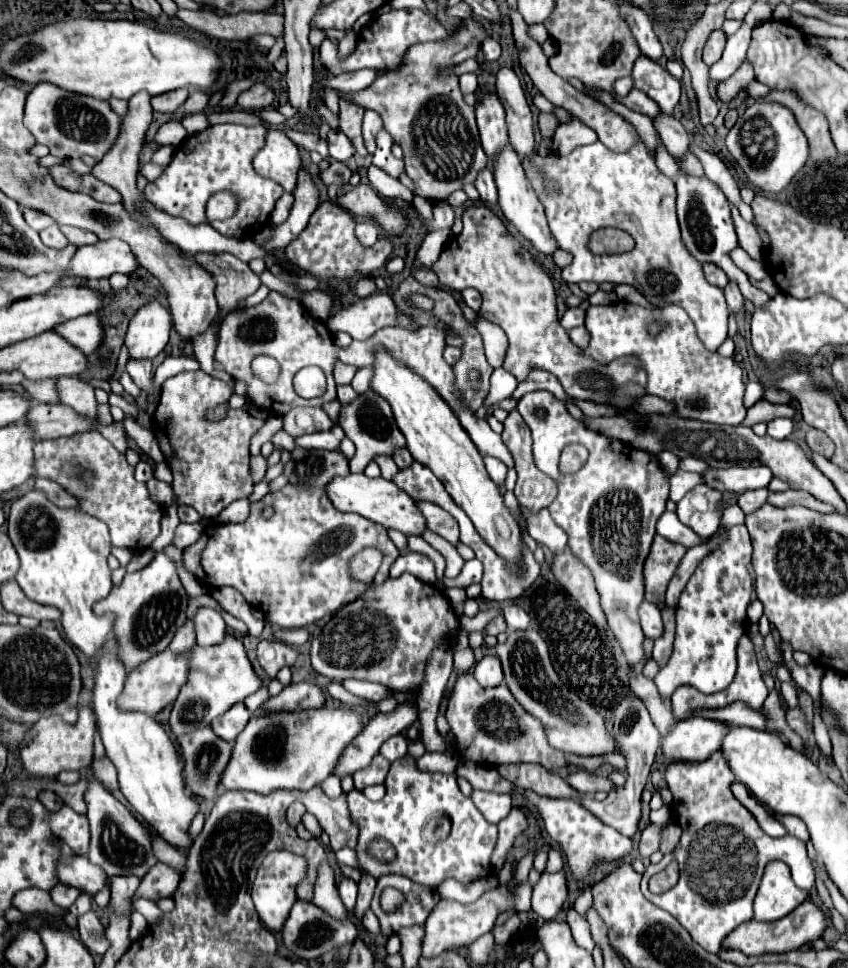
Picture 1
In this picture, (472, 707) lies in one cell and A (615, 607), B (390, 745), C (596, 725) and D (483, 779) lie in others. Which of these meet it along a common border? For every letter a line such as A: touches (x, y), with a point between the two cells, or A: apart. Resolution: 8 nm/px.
A: apart
B: apart
C: touches (535, 717)
D: touches (476, 762)

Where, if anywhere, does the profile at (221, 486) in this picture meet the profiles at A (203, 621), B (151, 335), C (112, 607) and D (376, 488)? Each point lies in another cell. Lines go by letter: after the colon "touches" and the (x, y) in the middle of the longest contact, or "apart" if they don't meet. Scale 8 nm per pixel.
A: apart
B: apart
C: apart
D: apart

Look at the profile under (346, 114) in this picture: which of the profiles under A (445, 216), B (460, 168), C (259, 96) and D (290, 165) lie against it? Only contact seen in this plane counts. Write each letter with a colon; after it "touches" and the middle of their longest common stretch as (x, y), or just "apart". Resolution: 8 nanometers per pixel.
A: apart
B: touches (354, 100)
C: apart
D: apart

